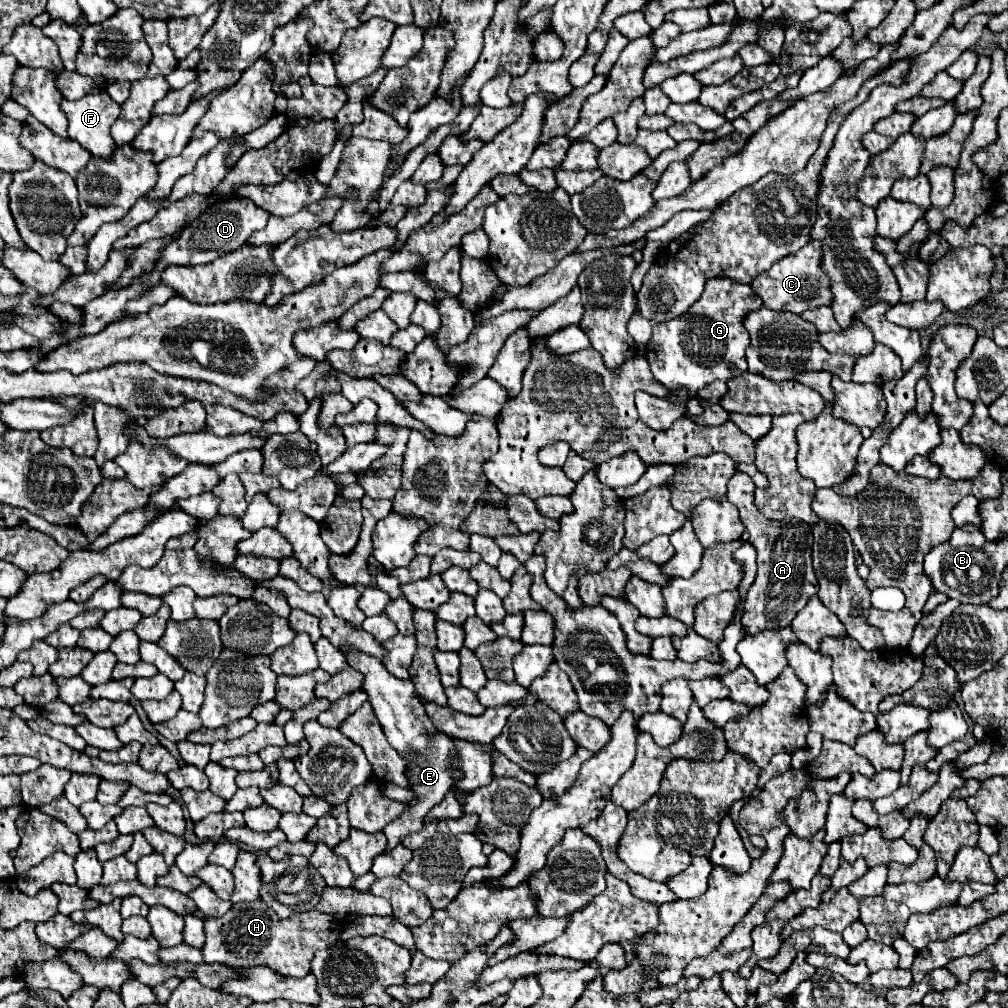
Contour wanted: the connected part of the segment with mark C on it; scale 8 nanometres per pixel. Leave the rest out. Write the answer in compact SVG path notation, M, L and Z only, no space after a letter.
M813 240L811 244L803 246L795 256L785 256L783 260L775 262L767 272L751 282L751 288L761 296L763 306L771 310L789 310L795 314L803 314L805 310L815 310L819 306L831 306L831 280L827 272L821 268L821 242Z

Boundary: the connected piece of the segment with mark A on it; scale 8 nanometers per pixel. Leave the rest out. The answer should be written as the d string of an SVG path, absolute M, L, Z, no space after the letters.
M735 472L727 484L727 498L739 508L741 522L747 528L749 542L757 550L757 578L747 590L741 626L745 636L755 636L761 630L783 630L791 626L795 614L819 592L819 584L811 566L811 526L801 520L769 520L765 518L755 502L755 484L743 474Z

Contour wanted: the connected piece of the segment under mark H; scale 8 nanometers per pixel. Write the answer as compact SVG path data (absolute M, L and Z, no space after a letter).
M263 900L233 904L231 910L221 918L205 918L205 964L227 964L231 968L255 968L269 966L283 976L307 976L311 968L313 954L321 948L329 948L339 938L339 924L333 916L321 914L317 910L299 912L291 918L277 918L273 910L267 908Z

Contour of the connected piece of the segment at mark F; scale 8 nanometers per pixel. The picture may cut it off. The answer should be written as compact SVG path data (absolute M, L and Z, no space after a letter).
M93 86L93 90L89 94L85 94L83 98L79 98L79 100L65 100L63 98L61 100L61 110L65 112L65 116L69 120L69 128L67 128L69 138L77 140L93 156L101 156L101 158L111 156L111 152L115 150L115 144L111 140L109 130L111 130L113 122L119 118L121 106L117 102L113 102L105 90L101 90L99 86Z

